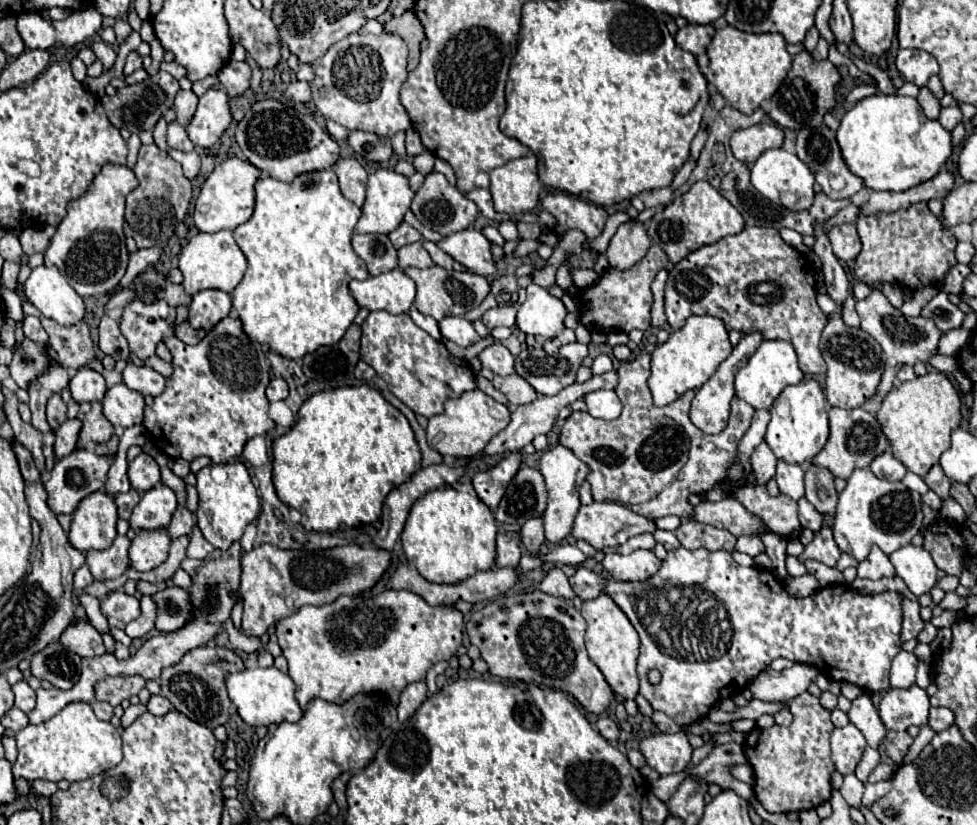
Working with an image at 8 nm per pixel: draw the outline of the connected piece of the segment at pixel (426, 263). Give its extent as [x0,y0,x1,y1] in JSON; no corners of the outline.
[399,242,433,270]

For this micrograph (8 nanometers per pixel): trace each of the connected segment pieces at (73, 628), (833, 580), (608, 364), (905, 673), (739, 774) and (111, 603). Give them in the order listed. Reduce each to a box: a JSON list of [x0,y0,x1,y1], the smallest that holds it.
[[59,618,105,658],[805,560,845,588],[591,354,613,374],[891,650,917,688],[731,764,755,786],[101,590,139,628]]

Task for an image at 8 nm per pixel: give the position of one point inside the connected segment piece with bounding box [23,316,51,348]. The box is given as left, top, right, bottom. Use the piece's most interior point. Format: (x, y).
(32, 327)

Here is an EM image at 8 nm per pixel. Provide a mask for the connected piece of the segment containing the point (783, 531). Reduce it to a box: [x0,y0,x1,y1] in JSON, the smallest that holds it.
[733,486,801,538]

